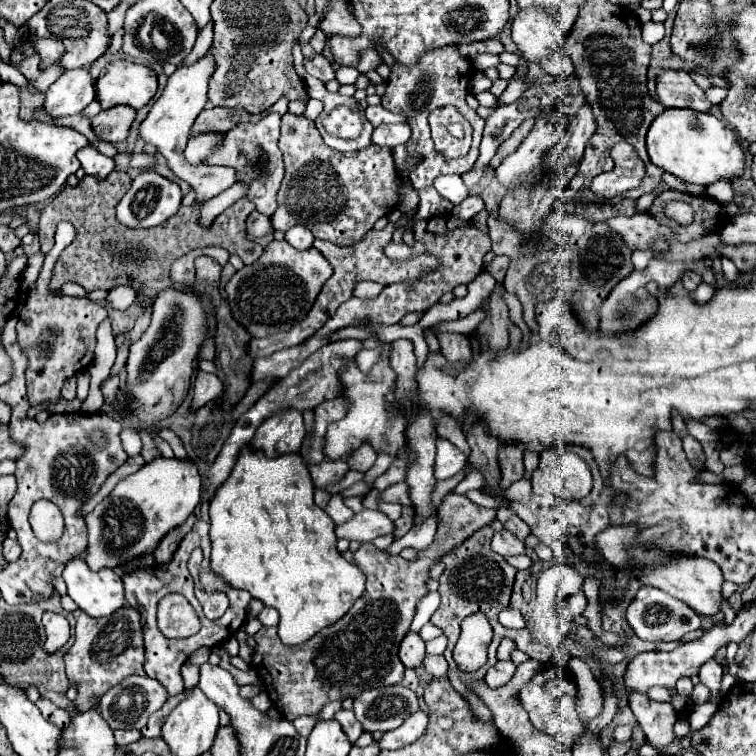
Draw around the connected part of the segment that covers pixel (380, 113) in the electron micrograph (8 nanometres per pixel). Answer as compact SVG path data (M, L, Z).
M381 105L377 107L367 107L365 109L365 115L367 115L367 121L373 123L373 127L379 127L383 123L407 123L407 119L403 115L395 115L387 109L383 109Z

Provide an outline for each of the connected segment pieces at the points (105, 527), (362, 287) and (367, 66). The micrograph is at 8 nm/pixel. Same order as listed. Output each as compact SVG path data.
M153 459L137 473L125 477L115 489L85 517L87 523L87 555L85 563L91 571L103 567L115 569L137 557L155 551L157 543L175 527L183 525L201 501L201 475L197 463L179 459Z
M361 281L353 289L353 297L377 297L383 291L383 285L373 283L373 281Z
M367 49L367 51L363 51L359 59L361 59L361 61L355 65L355 69L357 69L359 73L373 71L373 69L375 69L379 63L383 63L383 59L379 57L379 53L377 53L375 49Z

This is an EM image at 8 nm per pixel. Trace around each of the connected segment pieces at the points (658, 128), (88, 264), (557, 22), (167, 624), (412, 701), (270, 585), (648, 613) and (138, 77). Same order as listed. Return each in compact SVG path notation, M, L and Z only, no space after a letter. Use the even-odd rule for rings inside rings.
M665 109L647 133L647 153L651 163L679 177L685 183L709 187L721 179L737 181L745 169L745 151L737 135L711 113L691 109Z
M113 171L105 181L99 181L95 177L85 177L83 181L79 181L77 187L65 187L55 199L51 199L45 209L41 211L41 221L47 221L47 223L53 223L53 221L71 221L77 229L77 239L75 243L71 243L71 247L67 247L57 263L55 263L55 269L53 269L53 275L51 275L51 291L55 291L57 295L61 295L61 287L63 283L71 281L71 283L77 283L81 285L87 293L95 291L95 289L113 289L117 285L129 285L137 291L139 295L139 301L143 297L151 297L155 299L155 295L167 287L167 277L169 277L169 265L177 259L177 257L183 257L187 255L187 241L203 241L203 245L217 245L217 247L223 247L227 249L229 253L233 255L239 255L241 261L245 263L255 263L261 255L263 255L263 247L255 241L249 241L247 239L247 233L245 233L245 219L247 215L255 209L255 205L243 197L239 199L235 205L231 205L227 211L223 211L211 229L203 229L199 223L197 223L197 215L199 215L199 209L201 207L181 207L173 217L169 217L163 225L159 227L153 227L153 229L129 229L125 225L121 225L115 217L115 207L117 207L117 201L121 201L121 197L129 191L131 187L131 177L127 171Z
M575 9L559 11L559 15L543 15L543 11L519 11L511 27L513 43L523 59L541 63L553 53L563 51L563 41L571 33L575 19Z
M169 593L159 601L159 629L169 639L185 639L199 631L199 619L187 599L179 593Z
M401 685L369 689L355 697L355 717L363 725L363 731L385 733L397 729L417 709L417 695Z
M245 447L237 459L227 483L217 491L211 501L211 571L223 577L223 581L235 589L249 591L253 599L259 599L265 607L279 611L279 639L283 645L301 645L317 635L321 629L339 621L351 605L365 591L365 573L345 561L337 551L337 539L333 533L335 523L313 501L311 475L301 455L281 455L279 459L267 459L255 455Z
M655 589L655 593L637 593L637 597L627 607L627 621L633 627L633 631L637 633L637 637L641 637L643 641L653 641L653 643L677 641L685 633L701 629L701 617L695 611L691 611L691 607L687 607L687 603L683 603L659 589Z
M111 61L97 79L97 99L103 109L115 105L129 105L133 109L145 107L157 93L157 75L145 65L131 61Z

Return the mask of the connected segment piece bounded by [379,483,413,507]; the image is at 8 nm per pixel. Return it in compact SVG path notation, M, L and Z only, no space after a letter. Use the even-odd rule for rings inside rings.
M397 483L397 485L389 487L379 499L381 499L381 501L395 501L395 503L413 507L413 501L409 499L409 485L407 485L407 483Z

